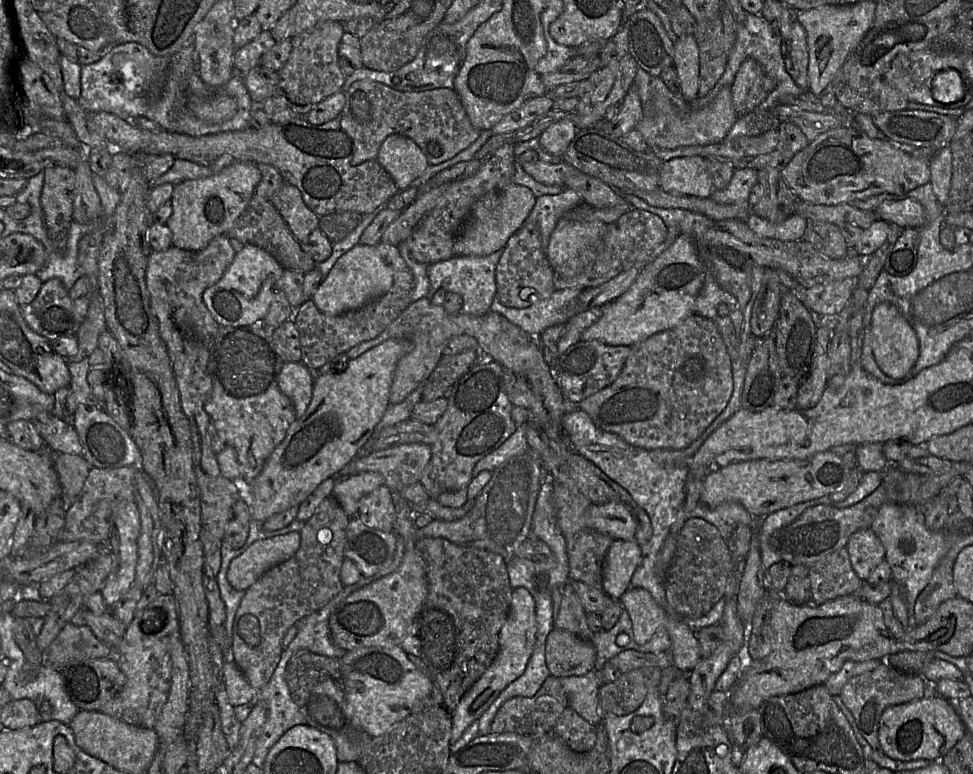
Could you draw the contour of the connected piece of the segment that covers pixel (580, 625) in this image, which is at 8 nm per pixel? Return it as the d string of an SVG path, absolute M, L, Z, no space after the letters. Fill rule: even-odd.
M571 583L560 588L562 599L559 613L554 619L557 629L568 631L584 640L591 640L592 630L587 624L587 612L584 610Z

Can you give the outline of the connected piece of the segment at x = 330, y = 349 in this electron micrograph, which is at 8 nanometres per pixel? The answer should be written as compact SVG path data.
M380 243L376 246L380 256L393 270L393 285L384 295L368 302L360 308L330 316L322 313L314 301L306 300L292 317L300 337L302 360L308 369L327 369L327 365L339 354L347 352L357 344L377 337L394 321L411 302L414 275L400 254L397 246Z

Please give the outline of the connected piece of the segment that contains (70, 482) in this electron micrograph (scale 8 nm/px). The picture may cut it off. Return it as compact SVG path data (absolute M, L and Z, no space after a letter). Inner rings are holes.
M53 453L53 465L62 487L62 501L68 510L81 492L92 466L82 455L69 453Z

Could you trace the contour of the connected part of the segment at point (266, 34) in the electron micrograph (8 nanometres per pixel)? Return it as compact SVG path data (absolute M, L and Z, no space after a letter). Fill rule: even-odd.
M262 30L254 40L237 48L233 64L235 72L244 75L252 68L260 65L262 55L275 45L276 41L270 30Z

